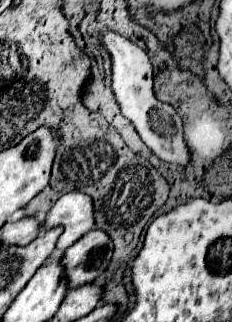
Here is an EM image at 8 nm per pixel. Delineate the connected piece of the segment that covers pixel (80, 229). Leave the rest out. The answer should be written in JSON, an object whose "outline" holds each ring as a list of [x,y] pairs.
{"outline":[[[81,192],[63,194],[43,218],[41,230],[51,230],[55,226],[63,226],[63,234],[55,244],[55,248],[63,252],[83,234],[93,230],[93,200]]]}

